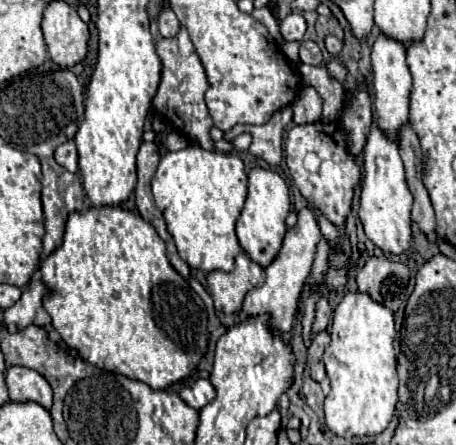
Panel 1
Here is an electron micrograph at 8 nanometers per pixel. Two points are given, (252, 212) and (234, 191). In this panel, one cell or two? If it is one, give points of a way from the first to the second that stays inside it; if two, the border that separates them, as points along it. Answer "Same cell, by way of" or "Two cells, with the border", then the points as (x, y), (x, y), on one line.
Two cells, with the border (243, 251), (243, 248), (240, 246), (235, 231), (235, 225), (238, 221), (238, 218), (240, 217), (242, 208), (244, 207), (247, 198), (248, 170)

